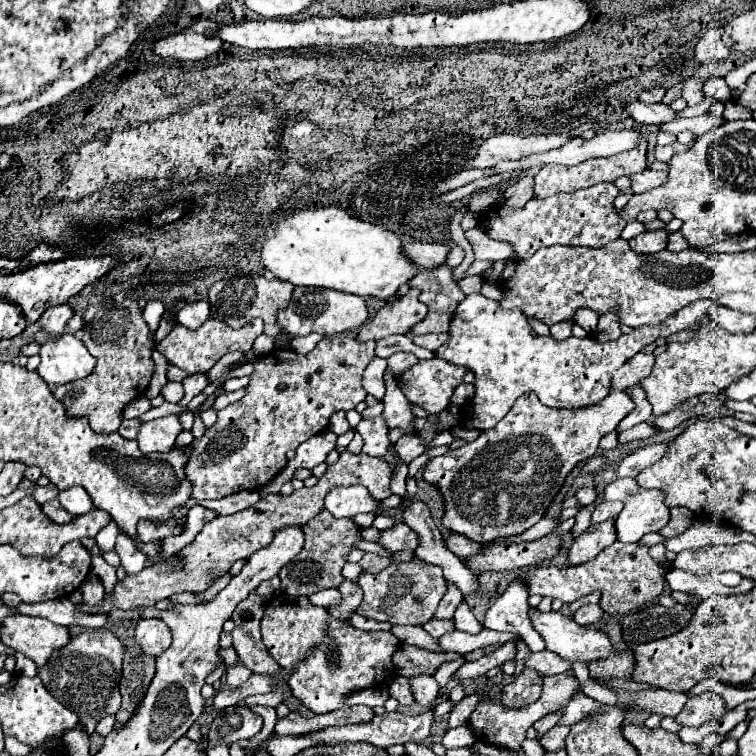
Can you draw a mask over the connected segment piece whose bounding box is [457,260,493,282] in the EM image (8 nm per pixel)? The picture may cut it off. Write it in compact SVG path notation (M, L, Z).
M475 260L471 266L469 267L469 269L465 272L465 274L458 278L457 281L461 281L462 279L464 279L467 276L471 276L471 275L479 275L481 273L483 273L484 271L486 271L493 262L488 261L488 260Z

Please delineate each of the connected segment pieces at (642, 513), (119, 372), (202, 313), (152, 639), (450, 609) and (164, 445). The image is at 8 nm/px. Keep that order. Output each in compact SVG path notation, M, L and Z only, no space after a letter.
M616 479L604 489L604 499L620 499L624 509L616 517L618 541L638 543L646 533L660 531L670 521L670 509L656 499L656 491L642 491L634 479Z
M136 301L122 303L98 303L90 305L84 313L84 337L88 351L98 359L98 367L90 373L90 377L60 385L54 391L54 397L64 405L68 417L86 417L90 427L96 433L116 433L122 423L124 407L140 399L152 377L152 359L150 351L154 345L154 337L150 335L148 325L142 319L142 311Z
M208 301L190 303L176 315L176 319L178 319L180 325L196 331L210 319L210 305L208 305Z
M140 619L136 625L136 643L146 655L158 657L172 643L172 631L162 619Z
M446 581L446 593L434 613L434 619L452 619L460 601L462 601L462 593L450 581Z
M166 415L154 421L148 421L142 425L138 433L138 445L142 453L160 451L166 453L174 447L174 441L178 433L182 431L182 425L178 421L178 415Z

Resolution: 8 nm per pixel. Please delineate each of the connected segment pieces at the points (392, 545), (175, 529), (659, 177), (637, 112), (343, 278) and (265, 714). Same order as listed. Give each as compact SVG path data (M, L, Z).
M396 523L392 529L382 531L378 543L388 551L414 551L420 545L420 537L406 523Z
M178 509L174 511L174 519L170 523L138 523L138 537L142 541L154 541L154 539L166 539L170 535L180 533L180 517L184 517L186 511Z
M646 169L638 175L632 175L632 193L644 193L650 191L654 187L660 187L662 183L666 183L668 173L666 171L654 171L654 169Z
M636 101L632 105L626 105L626 111L634 121L646 123L646 125L662 125L662 123L678 119L678 113L670 105L664 105L664 103L644 105L644 103Z
M336 207L298 211L276 221L266 235L262 265L292 285L326 287L358 297L390 301L398 297L400 285L422 271L422 267L404 255L404 245L396 233L382 225L354 219Z
M255 705L250 707L250 709L254 711L254 713L261 715L264 722L261 731L249 740L252 748L254 748L260 745L272 734L276 725L277 715L275 709L272 707Z

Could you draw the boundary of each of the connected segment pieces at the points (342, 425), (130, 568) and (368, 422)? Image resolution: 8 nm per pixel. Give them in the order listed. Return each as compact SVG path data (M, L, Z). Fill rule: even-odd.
M334 413L330 421L332 421L332 423L330 423L330 429L332 429L336 435L342 435L342 433L346 433L346 431L352 429L352 427L348 425L348 421L346 421L346 413Z
M118 535L116 553L120 555L122 567L128 575L136 575L146 567L146 555L142 555L142 551L138 551L138 547L134 547L134 541L126 539L126 535Z
M374 417L374 419L362 419L356 427L356 431L364 437L364 447L362 451L370 457L384 457L390 449L390 441L388 441L388 429L382 423L382 417Z

